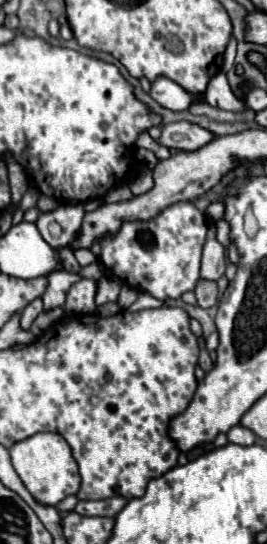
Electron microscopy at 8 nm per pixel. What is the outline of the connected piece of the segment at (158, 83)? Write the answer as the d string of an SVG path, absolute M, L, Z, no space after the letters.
M156 78L152 82L150 88L150 96L164 108L172 110L172 112L182 112L188 110L188 106L192 104L192 94L186 92L182 86L178 86L176 82L172 82L170 78Z

